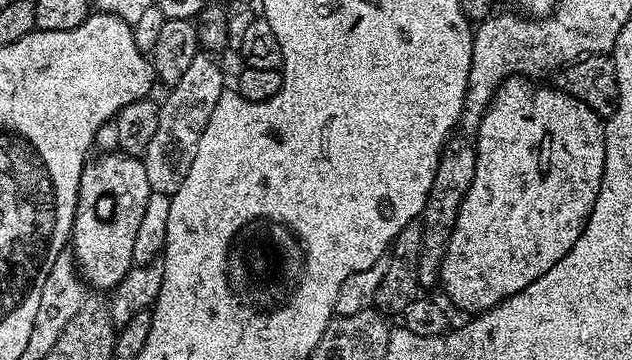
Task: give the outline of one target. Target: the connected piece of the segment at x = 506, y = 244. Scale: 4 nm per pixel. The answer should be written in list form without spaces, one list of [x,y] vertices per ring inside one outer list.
[[[526,76],[508,77],[499,90],[495,93],[495,98],[491,101],[491,106],[485,111],[485,115],[479,124],[479,132],[474,138],[475,146],[475,174],[473,183],[465,195],[465,199],[459,208],[457,223],[453,227],[453,235],[447,244],[447,254],[443,257],[443,266],[439,269],[439,280],[441,289],[447,292],[447,297],[459,309],[464,309],[467,315],[478,315],[487,309],[492,309],[494,305],[500,305],[505,299],[517,295],[529,283],[541,279],[553,263],[557,263],[577,243],[577,239],[583,234],[583,228],[587,225],[589,215],[593,211],[593,203],[597,203],[597,195],[601,191],[601,175],[605,167],[605,139],[603,138],[604,122],[585,103],[573,99],[567,93],[547,85],[534,85],[534,80]]]

